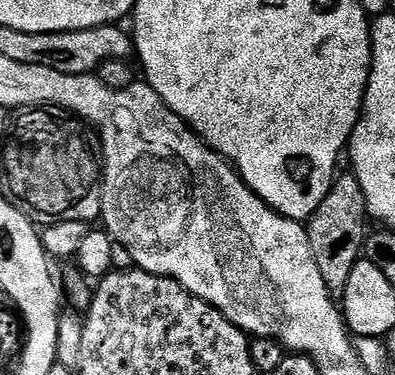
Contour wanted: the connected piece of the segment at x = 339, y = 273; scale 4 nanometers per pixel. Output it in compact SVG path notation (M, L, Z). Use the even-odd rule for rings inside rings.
M351 174L337 175L326 198L322 198L322 206L314 210L314 214L306 222L306 227L310 250L314 254L314 262L318 262L322 282L326 282L326 290L334 298L343 297L346 282L350 282L350 270L354 270L354 266L362 259L364 238L370 231L366 194L362 194L358 178Z

